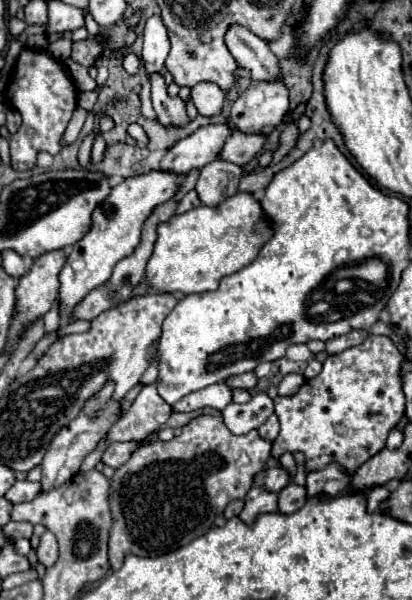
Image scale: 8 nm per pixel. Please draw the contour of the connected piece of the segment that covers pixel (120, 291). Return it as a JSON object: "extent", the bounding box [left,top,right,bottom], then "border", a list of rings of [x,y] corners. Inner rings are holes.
{"extent":[68,199,176,323],"border":[[[170,199],[168,203],[162,203],[160,207],[154,209],[154,213],[146,219],[146,223],[144,223],[144,227],[142,227],[142,239],[140,239],[138,247],[134,249],[134,253],[128,255],[128,257],[124,257],[124,259],[120,259],[120,261],[116,263],[116,267],[114,267],[110,279],[108,279],[104,285],[92,289],[92,291],[74,307],[72,315],[68,317],[70,323],[72,323],[72,321],[78,321],[78,319],[92,321],[92,319],[96,319],[100,313],[104,313],[104,311],[108,311],[108,309],[112,309],[112,307],[116,307],[116,305],[120,305],[120,303],[124,303],[124,301],[128,301],[128,299],[132,297],[134,287],[136,287],[136,285],[144,279],[144,275],[146,275],[146,263],[148,263],[150,255],[152,255],[152,249],[154,249],[154,243],[156,243],[156,237],[158,237],[156,229],[158,229],[160,223],[166,223],[166,221],[174,215],[174,211],[176,211],[176,201],[174,201],[174,199]]]}

